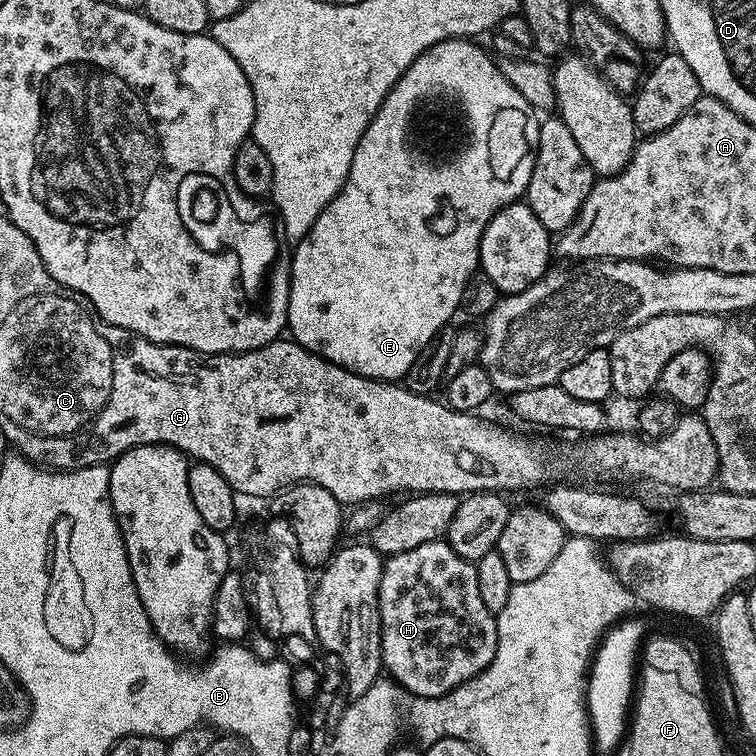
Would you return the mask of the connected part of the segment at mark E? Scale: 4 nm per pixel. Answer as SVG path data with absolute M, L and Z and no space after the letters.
M457 38L455 40L443 40L438 42L433 48L427 48L420 57L412 65L405 70L402 78L398 78L398 82L392 88L390 94L384 100L378 114L372 119L372 122L366 134L362 136L362 142L358 144L358 150L354 154L354 162L350 166L350 174L348 180L342 186L342 190L332 201L326 206L326 210L314 222L314 226L310 226L310 230L304 233L303 238L295 245L296 253L293 251L290 256L290 283L288 286L288 326L287 331L290 333L291 339L301 344L307 352L313 352L315 356L320 356L323 360L328 360L332 364L342 366L346 370L356 372L360 376L365 376L368 380L386 380L389 382L400 382L407 377L408 372L414 366L414 362L422 354L424 347L436 339L441 328L449 323L448 320L452 315L457 314L460 308L460 299L462 298L463 288L466 286L468 279L474 275L480 268L480 243L482 242L482 234L484 228L492 219L508 204L517 203L527 193L528 183L532 177L534 170L534 162L536 161L536 147L538 146L538 130L540 129L540 120L537 113L526 102L526 98L522 98L522 94L518 94L518 90L514 90L514 86L503 77L499 72L495 59L490 55L487 56L482 49L468 38Z

